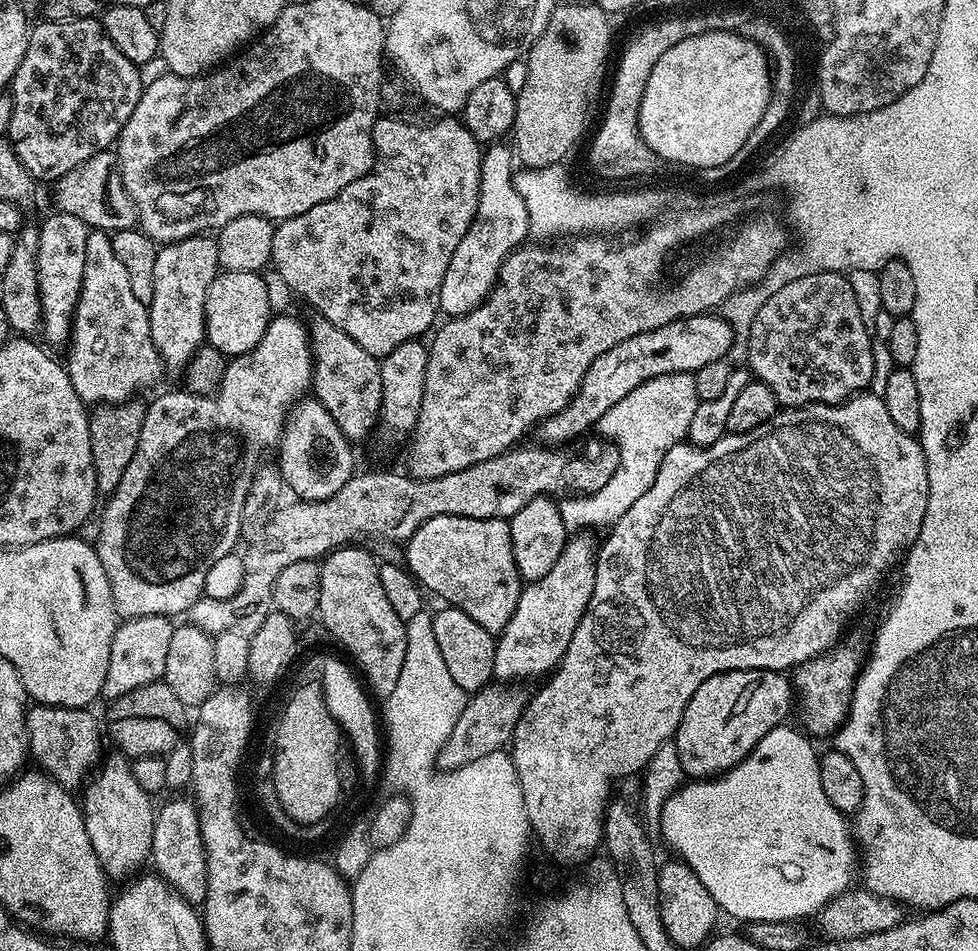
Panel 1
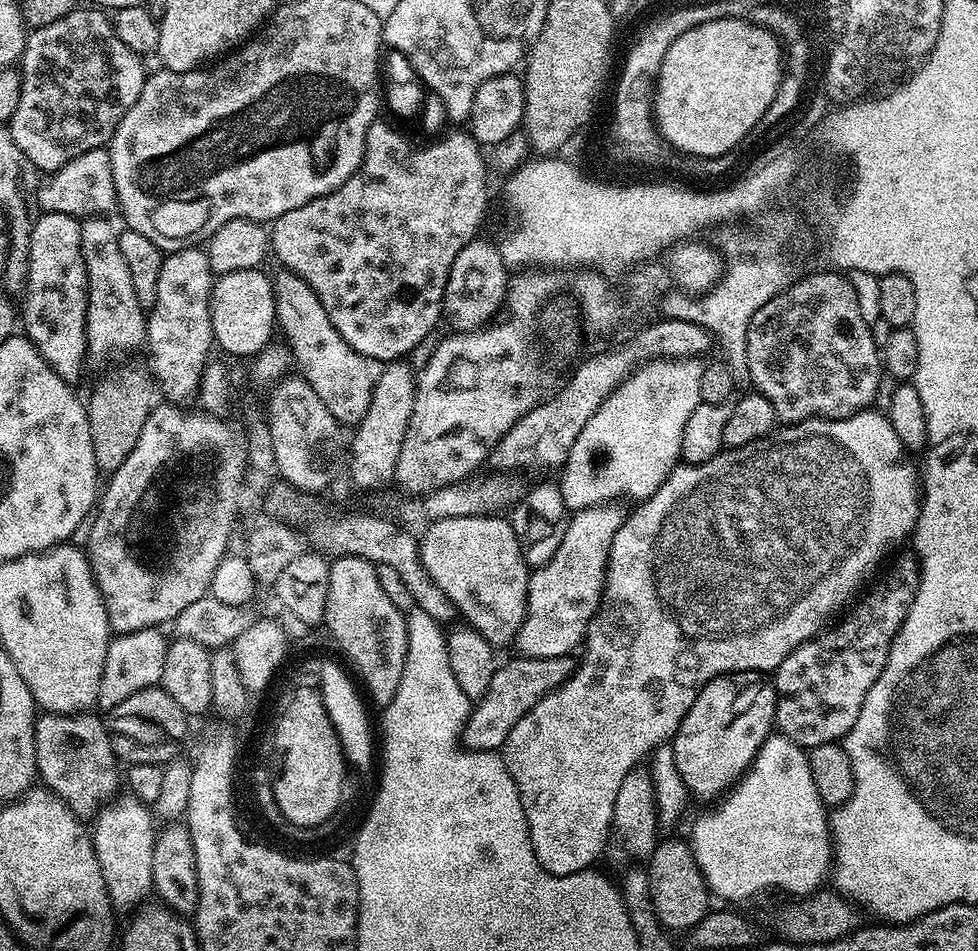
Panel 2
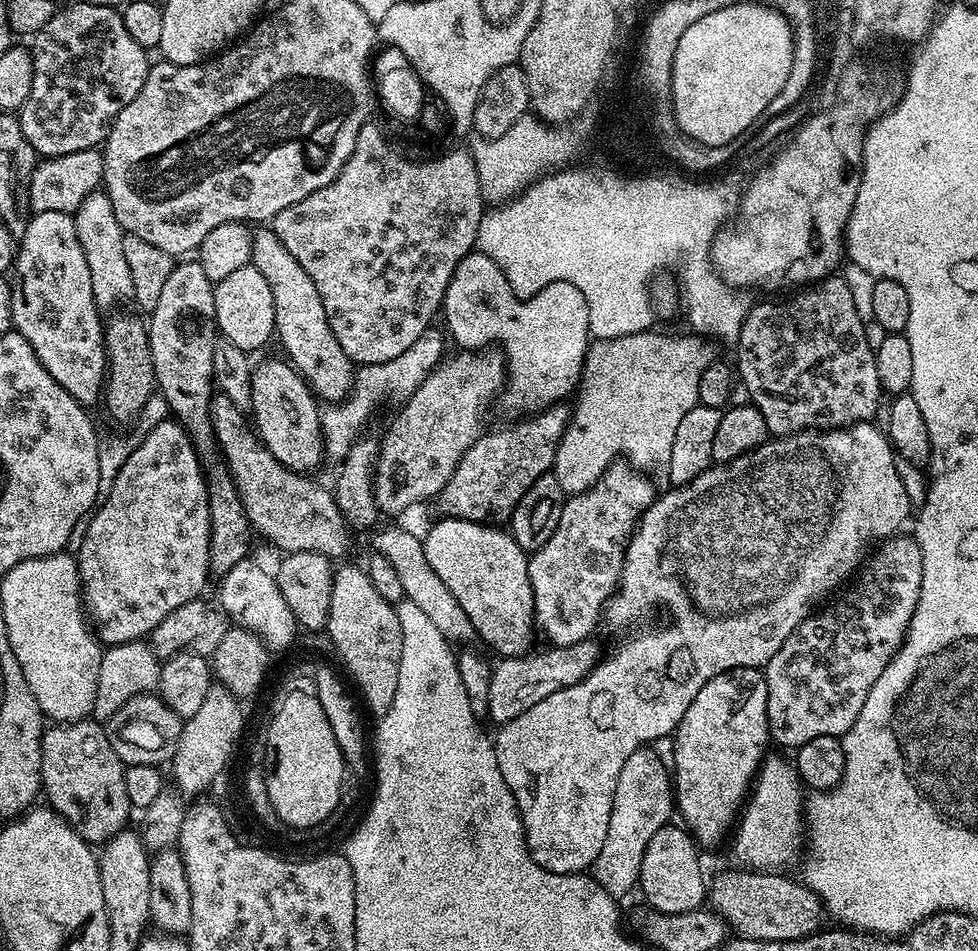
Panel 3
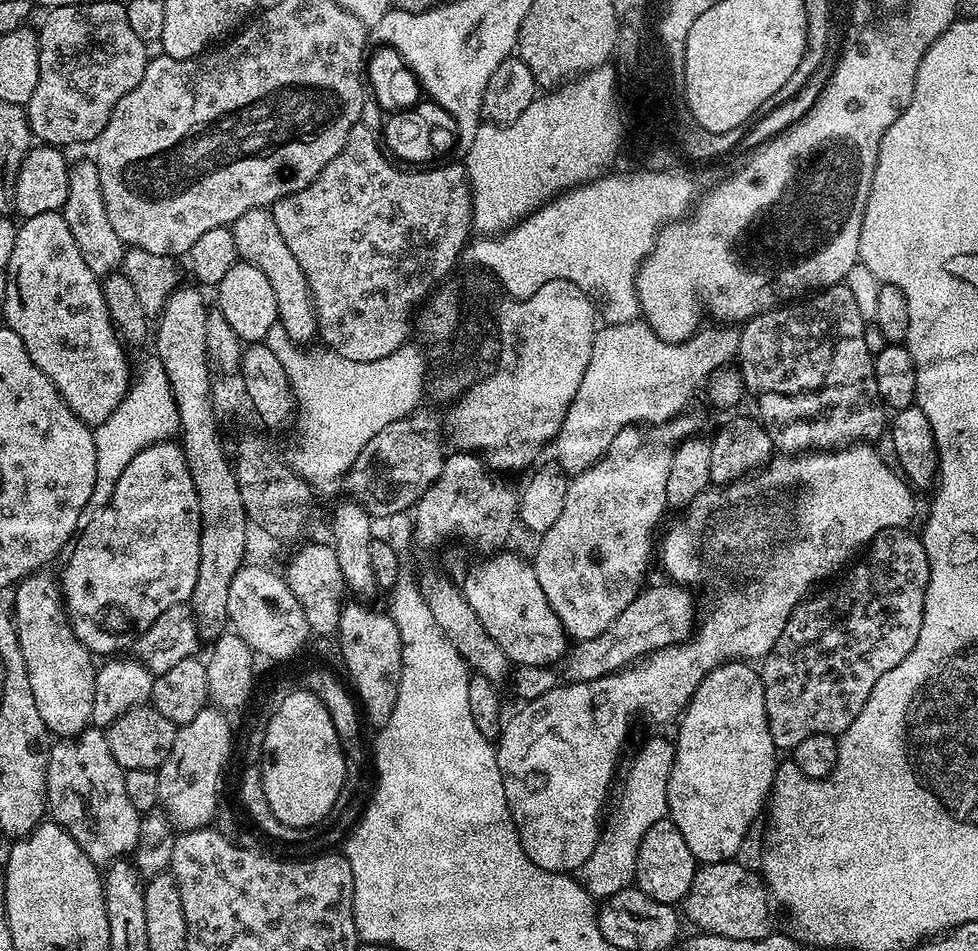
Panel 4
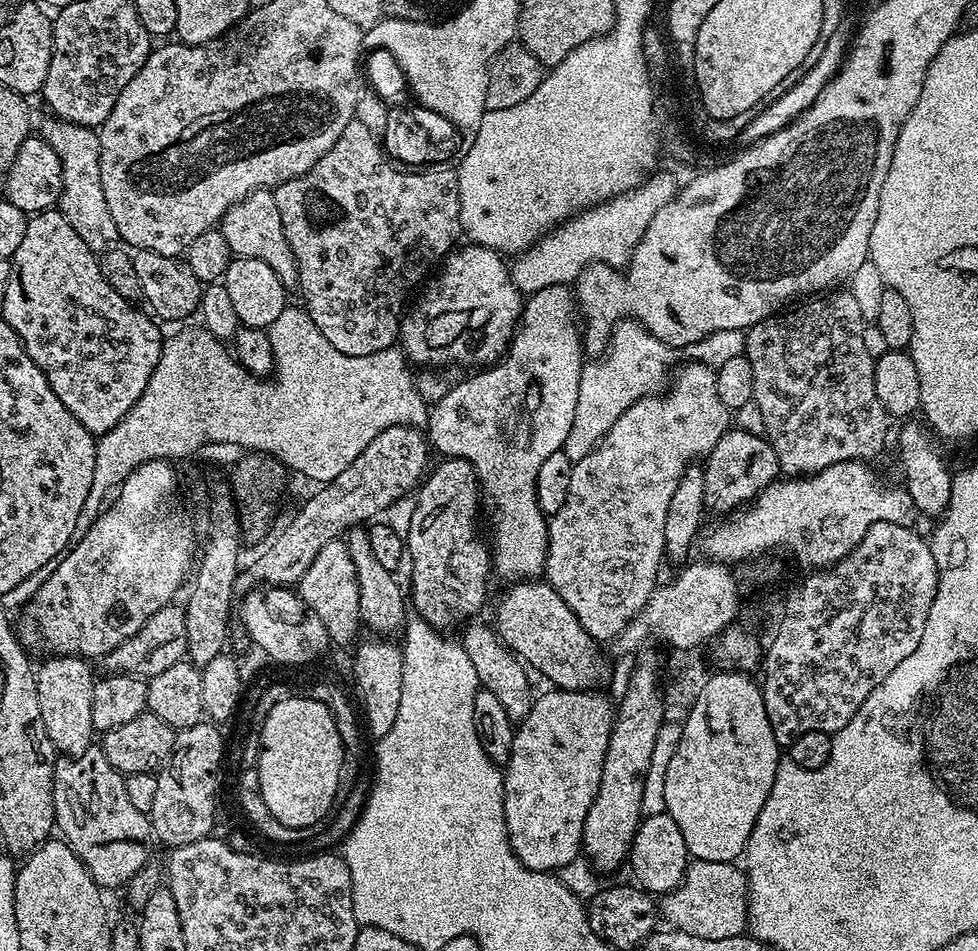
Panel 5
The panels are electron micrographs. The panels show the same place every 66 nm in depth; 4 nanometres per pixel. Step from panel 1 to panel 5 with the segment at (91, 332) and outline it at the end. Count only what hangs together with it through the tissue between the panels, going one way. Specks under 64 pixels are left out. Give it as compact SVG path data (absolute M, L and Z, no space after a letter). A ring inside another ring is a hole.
M51 118L44 120L39 135L58 154L62 166L62 186L58 211L74 226L80 238L93 252L100 254L109 247L114 229L110 210L106 210L106 194L102 194L102 170L100 169L100 134L95 127L72 124L69 120Z

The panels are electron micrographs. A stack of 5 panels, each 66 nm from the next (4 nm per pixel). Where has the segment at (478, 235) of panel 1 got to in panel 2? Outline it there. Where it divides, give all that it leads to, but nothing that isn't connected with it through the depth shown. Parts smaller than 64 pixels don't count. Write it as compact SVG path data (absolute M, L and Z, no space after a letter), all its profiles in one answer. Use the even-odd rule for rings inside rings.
M477 238L462 246L462 250L458 250L458 258L454 258L454 266L450 266L450 278L446 278L444 312L446 320L453 324L451 327L470 332L489 323L505 303L509 279L500 249L495 243Z

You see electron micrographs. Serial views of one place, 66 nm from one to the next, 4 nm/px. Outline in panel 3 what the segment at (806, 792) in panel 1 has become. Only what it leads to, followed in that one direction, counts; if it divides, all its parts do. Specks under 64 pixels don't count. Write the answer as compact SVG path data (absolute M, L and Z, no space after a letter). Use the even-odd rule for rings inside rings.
M765 755L759 772L750 789L750 795L738 817L738 823L734 828L736 836L736 856L745 860L747 867L752 870L784 870L787 864L792 864L801 859L802 849L806 844L806 836L802 831L802 785L800 775L796 773L791 759L783 760L780 756Z

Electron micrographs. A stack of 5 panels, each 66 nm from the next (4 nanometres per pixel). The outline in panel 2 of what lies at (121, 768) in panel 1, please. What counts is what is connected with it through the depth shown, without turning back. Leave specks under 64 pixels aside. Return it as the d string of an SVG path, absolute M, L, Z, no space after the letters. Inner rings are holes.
M120 794L109 800L96 813L94 823L96 825L91 825L90 828L92 845L98 858L98 870L102 870L102 882L106 882L106 894L113 909L120 913L127 908L135 909L143 905L146 900L144 895L152 892L154 842L158 831L149 805L143 804L131 794Z

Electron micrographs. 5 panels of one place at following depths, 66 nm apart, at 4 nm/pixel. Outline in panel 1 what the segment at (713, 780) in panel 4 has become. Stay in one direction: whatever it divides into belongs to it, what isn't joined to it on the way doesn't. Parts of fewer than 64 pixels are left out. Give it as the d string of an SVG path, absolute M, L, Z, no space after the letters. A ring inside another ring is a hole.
M743 668L706 678L694 690L674 737L681 773L688 778L711 778L729 772L767 732L781 727L784 715L793 708L794 689L784 672Z

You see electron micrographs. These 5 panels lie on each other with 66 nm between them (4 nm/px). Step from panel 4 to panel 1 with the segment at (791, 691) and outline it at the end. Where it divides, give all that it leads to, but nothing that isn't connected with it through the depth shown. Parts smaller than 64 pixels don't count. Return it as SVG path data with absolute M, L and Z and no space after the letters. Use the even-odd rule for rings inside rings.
M845 646L829 648L823 656L816 656L804 664L796 665L790 676L794 689L794 716L797 716L799 727L809 737L831 737L836 729L848 717L848 708L852 704L852 691L856 688L858 660Z

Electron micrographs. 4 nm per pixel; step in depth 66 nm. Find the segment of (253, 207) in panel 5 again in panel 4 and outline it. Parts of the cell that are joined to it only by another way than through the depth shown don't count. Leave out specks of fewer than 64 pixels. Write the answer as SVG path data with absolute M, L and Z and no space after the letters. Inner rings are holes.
M251 208L246 210L232 225L236 255L245 264L256 264L266 278L274 286L274 298L278 302L278 322L286 330L286 334L298 345L304 346L307 340L316 340L318 325L316 308L312 304L310 286L306 282L306 274L302 274L302 266L298 266L298 258L290 251L290 246L278 234L278 222L274 222L268 208Z

